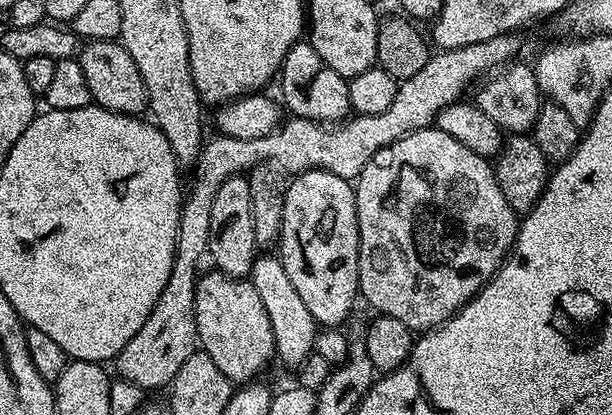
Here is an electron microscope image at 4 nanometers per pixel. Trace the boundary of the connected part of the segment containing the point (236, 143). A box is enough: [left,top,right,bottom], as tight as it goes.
[114,34,520,390]

